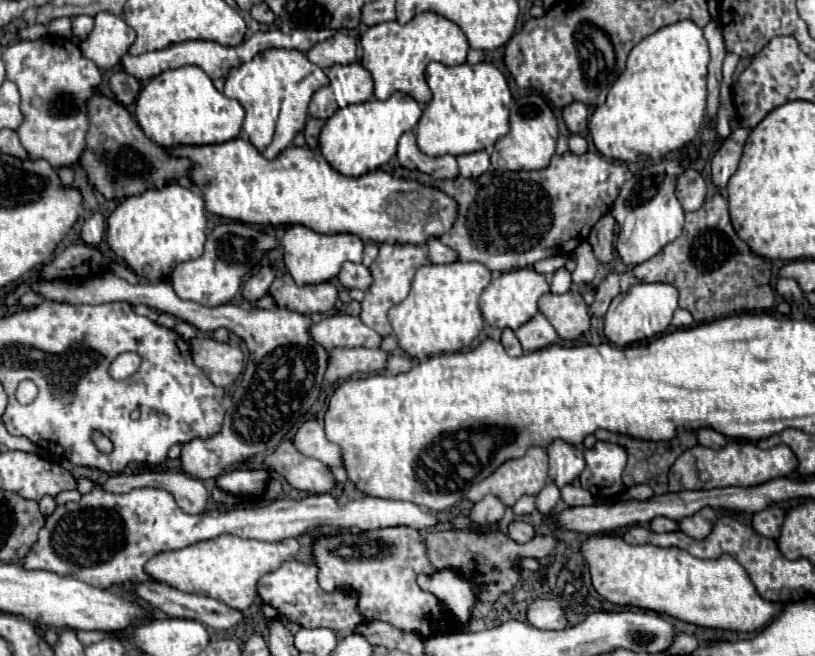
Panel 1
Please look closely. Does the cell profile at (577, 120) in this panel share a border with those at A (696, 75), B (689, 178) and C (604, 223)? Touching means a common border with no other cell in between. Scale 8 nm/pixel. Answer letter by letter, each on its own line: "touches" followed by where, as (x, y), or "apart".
A: touches (587, 122)
B: apart
C: apart

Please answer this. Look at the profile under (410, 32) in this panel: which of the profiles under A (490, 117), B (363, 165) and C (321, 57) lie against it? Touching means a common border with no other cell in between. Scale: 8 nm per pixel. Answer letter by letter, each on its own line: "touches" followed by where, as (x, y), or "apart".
A: touches (426, 79)
B: touches (400, 92)
C: touches (359, 49)

